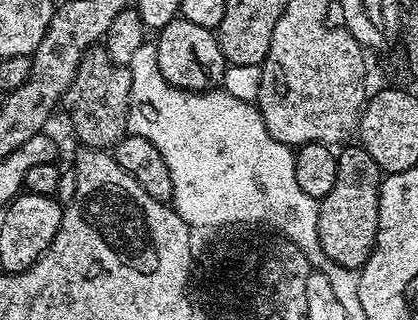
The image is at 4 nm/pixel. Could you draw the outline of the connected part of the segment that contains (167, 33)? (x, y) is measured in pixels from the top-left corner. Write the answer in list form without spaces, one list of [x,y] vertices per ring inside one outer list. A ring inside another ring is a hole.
[[[178,18],[167,22],[167,26],[160,28],[156,36],[159,74],[163,74],[171,86],[188,92],[208,92],[222,87],[227,65],[214,29],[195,26],[195,22]]]

